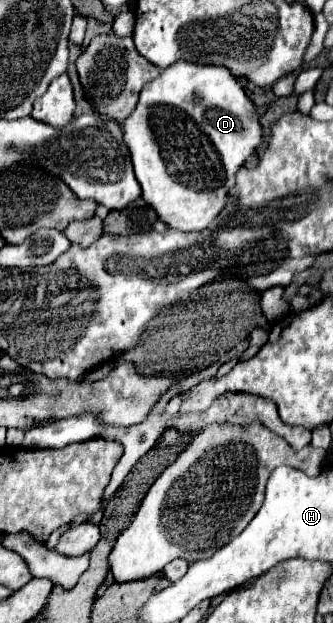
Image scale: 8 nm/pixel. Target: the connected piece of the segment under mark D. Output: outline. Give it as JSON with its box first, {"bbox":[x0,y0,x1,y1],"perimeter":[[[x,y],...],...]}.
{"bbox":[121,61,261,231],"perimeter":[[[185,61],[169,65],[157,79],[143,87],[135,111],[121,123],[121,129],[145,203],[157,211],[163,223],[179,231],[203,231],[225,203],[233,201],[227,193],[235,183],[235,173],[261,143],[261,125],[255,105],[237,79],[223,67],[205,67]]]}

